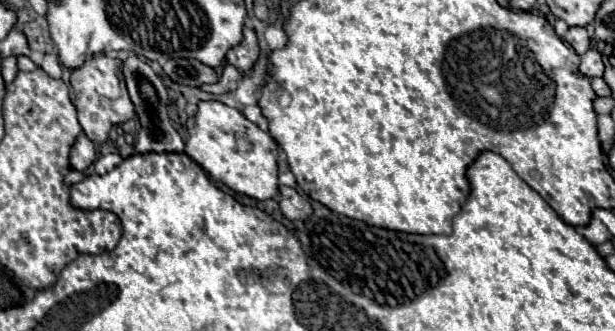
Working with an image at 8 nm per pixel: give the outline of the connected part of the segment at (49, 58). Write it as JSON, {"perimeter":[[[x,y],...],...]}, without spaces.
{"perimeter":[[[55,51],[45,55],[45,59],[43,59],[43,63],[41,63],[41,69],[43,69],[47,75],[55,77],[55,79],[61,79],[61,77],[63,77],[63,65],[59,63],[59,57],[57,57]]]}

